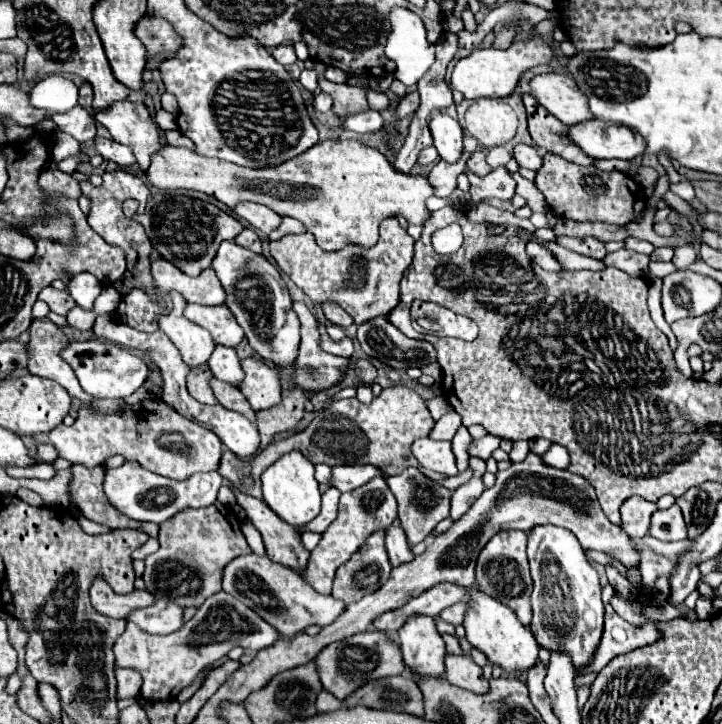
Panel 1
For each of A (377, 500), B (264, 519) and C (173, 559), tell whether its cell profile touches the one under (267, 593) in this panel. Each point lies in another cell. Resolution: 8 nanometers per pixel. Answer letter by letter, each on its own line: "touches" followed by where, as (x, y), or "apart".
A: touches (311, 585)
B: touches (282, 563)
C: touches (227, 563)

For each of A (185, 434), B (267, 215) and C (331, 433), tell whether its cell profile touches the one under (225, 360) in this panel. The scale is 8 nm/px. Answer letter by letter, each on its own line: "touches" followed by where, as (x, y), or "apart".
A: apart
B: apart
C: apart

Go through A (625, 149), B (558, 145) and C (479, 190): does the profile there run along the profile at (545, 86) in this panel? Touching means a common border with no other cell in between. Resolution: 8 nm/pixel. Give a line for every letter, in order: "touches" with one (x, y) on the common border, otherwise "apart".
A: touches (580, 121)
B: touches (546, 110)
C: apart

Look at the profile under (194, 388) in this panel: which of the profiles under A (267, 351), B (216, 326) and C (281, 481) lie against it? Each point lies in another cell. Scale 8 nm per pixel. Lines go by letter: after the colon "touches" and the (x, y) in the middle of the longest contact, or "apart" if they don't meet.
A: apart
B: apart
C: apart

